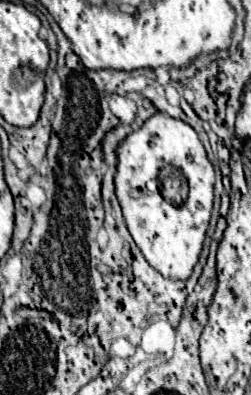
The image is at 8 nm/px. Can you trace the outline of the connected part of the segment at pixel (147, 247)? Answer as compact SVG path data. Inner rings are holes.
M156 112L140 130L132 132L116 152L116 196L136 246L148 264L164 278L188 280L204 244L214 200L214 168L198 134L186 122ZM162 166L178 166L186 176L190 192L184 206L174 206L162 198L158 188L158 172Z

